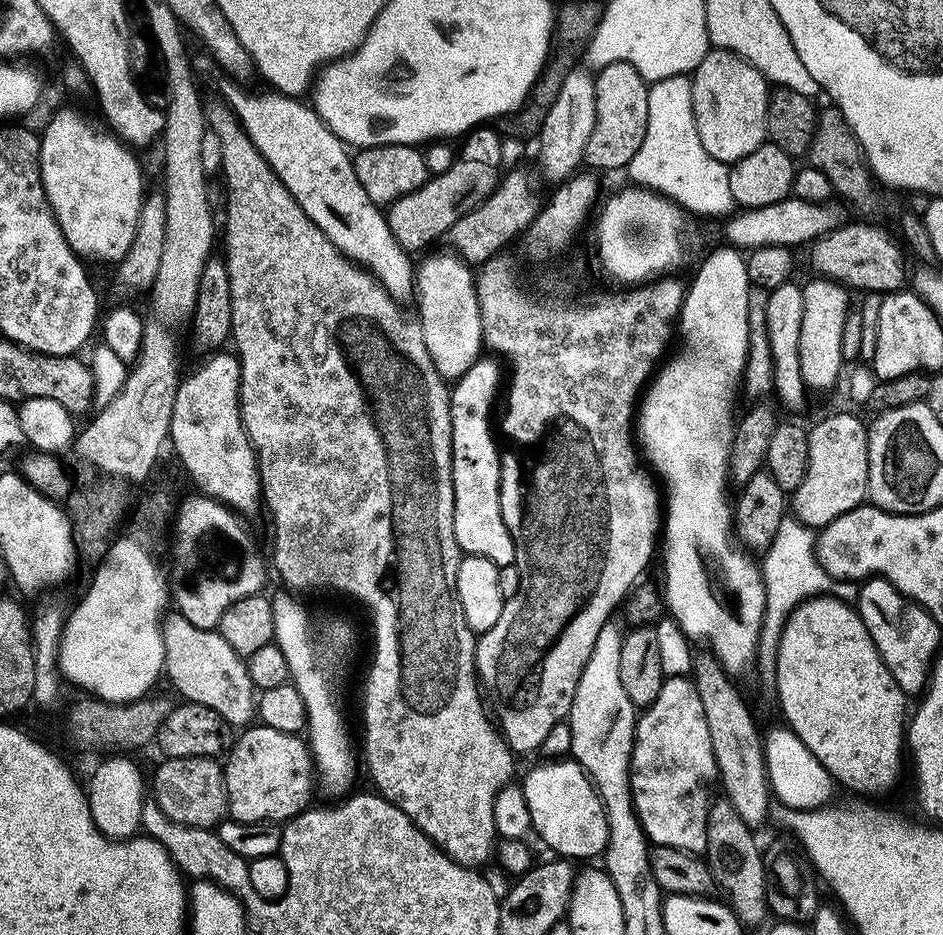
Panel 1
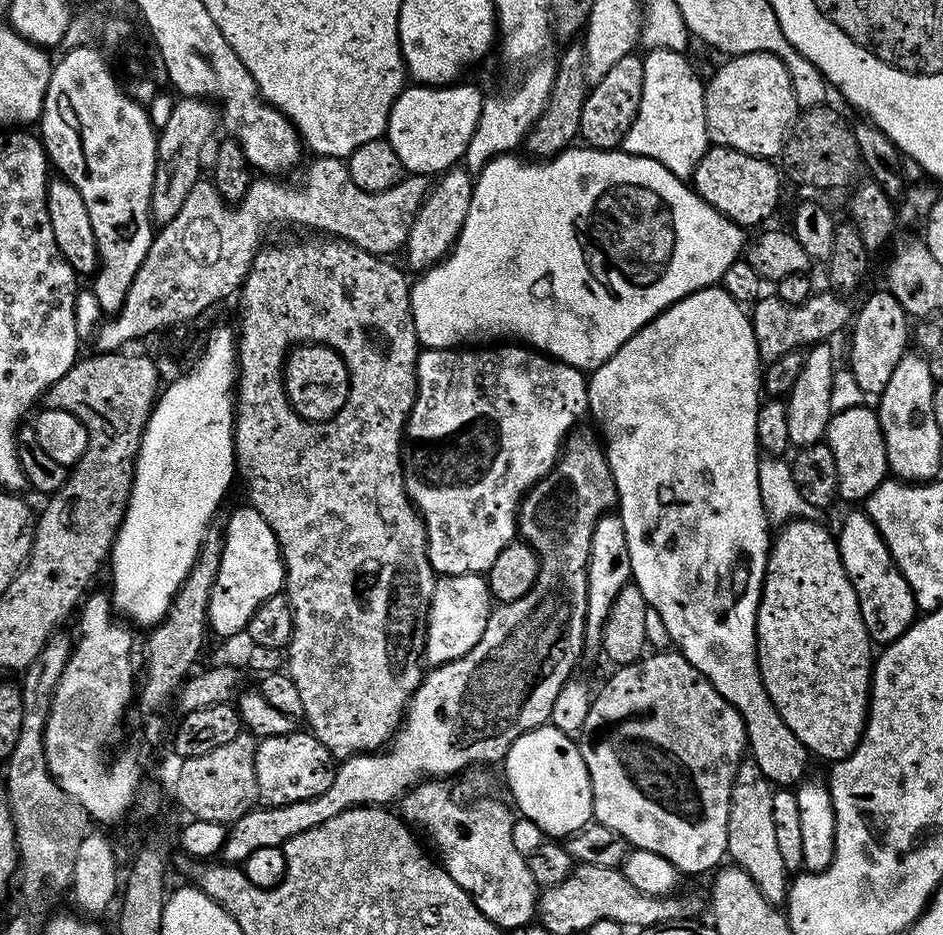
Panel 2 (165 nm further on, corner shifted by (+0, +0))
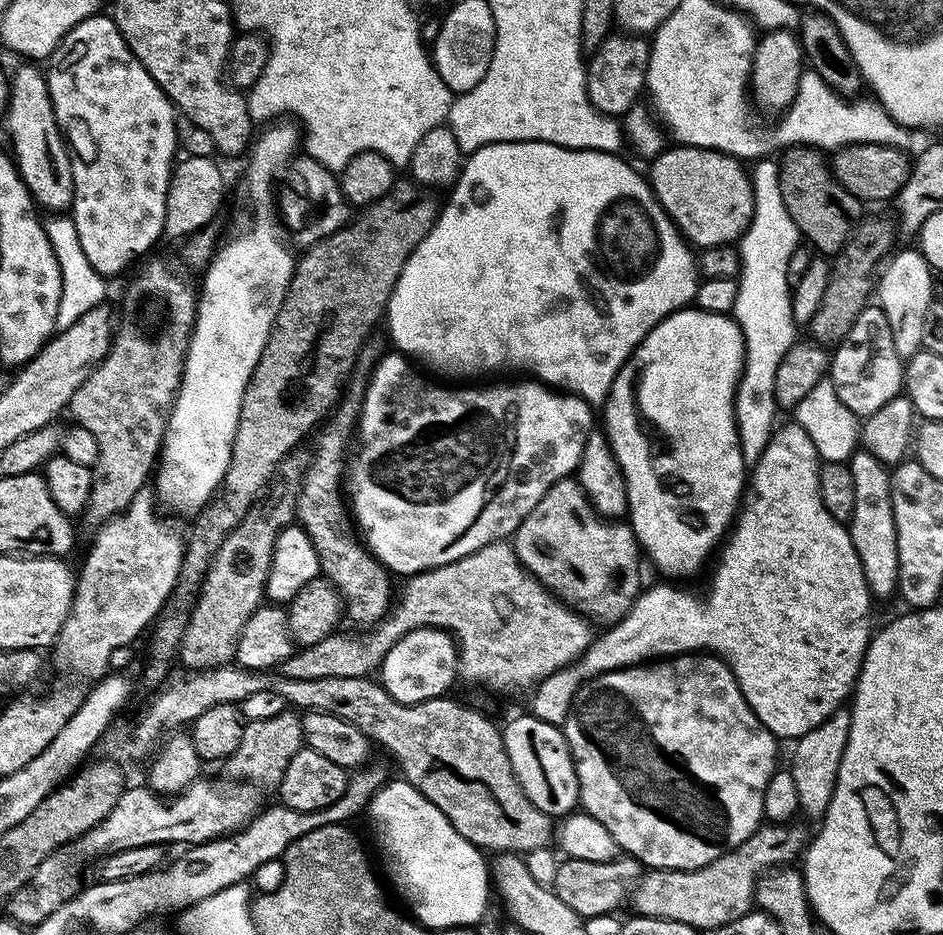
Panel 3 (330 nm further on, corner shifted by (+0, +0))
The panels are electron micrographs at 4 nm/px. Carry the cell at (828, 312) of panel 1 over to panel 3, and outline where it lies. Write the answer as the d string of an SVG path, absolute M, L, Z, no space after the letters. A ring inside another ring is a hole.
M795 422L777 427L772 433L770 442L766 446L764 453L760 455L758 462L751 469L750 483L742 497L740 511L737 512L735 521L719 549L718 557L720 561L716 564L716 569L712 572L712 581L708 584L708 596L699 596L696 592L691 592L688 588L675 588L675 583L656 584L653 588L645 587L641 591L640 597L634 602L634 606L628 611L617 624L611 625L604 633L593 641L580 659L573 664L567 664L562 670L537 684L532 696L531 715L537 716L542 722L560 726L568 719L572 700L576 697L576 691L583 686L584 681L593 680L596 676L601 676L607 672L617 672L620 668L630 668L643 665L645 662L655 661L657 658L671 658L681 654L696 654L701 650L707 650L715 654L728 665L728 669L734 674L750 710L771 730L778 738L784 736L789 742L806 735L814 726L826 722L834 710L845 707L846 701L853 695L856 682L860 678L860 667L864 661L864 655L868 649L868 641L874 635L872 628L872 604L874 597L868 590L866 574L862 574L862 562L858 562L858 550L854 550L854 542L850 538L847 527L843 523L836 521L823 505L823 494L820 491L820 470L822 461L820 455L816 453L814 442L810 442L810 434L806 434L804 427Z

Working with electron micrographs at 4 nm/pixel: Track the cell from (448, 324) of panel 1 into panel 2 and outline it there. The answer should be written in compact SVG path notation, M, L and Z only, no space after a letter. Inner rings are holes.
M452 167L436 181L429 189L427 198L411 224L410 234L407 236L404 247L404 255L406 254L409 264L407 264L407 267L410 270L411 268L414 269L414 272L423 272L446 258L460 236L462 226L465 224L466 214L469 213L474 182L471 173L465 167Z

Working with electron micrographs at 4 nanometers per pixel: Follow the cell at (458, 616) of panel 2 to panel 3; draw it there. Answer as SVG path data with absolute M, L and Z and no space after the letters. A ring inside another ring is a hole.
M419 628L401 638L392 649L386 654L386 658L378 669L379 683L394 698L403 704L417 704L433 700L445 695L448 687L458 680L458 644L449 633L442 628Z

